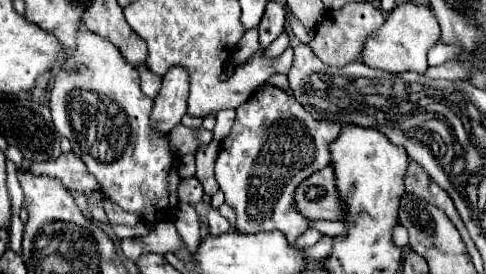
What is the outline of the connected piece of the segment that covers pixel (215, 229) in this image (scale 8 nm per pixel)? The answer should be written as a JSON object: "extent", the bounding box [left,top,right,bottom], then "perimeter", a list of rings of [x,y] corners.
{"extent":[208,209,230,237],"perimeter":[[[210,209],[210,213],[208,213],[208,225],[210,225],[210,231],[212,231],[216,237],[230,231],[230,223],[228,223],[216,209]]]}

